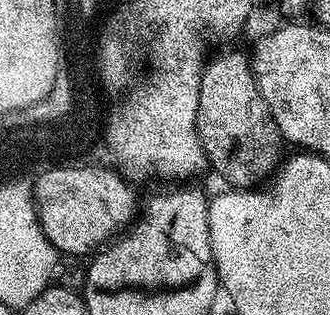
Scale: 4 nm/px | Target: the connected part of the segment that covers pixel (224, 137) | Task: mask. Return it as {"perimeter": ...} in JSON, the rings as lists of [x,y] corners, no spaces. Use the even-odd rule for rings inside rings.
{"perimeter":[[[241,53],[224,62],[214,58],[206,66],[200,85],[196,131],[211,170],[235,189],[255,189],[279,169],[282,137],[259,92],[249,61]]]}

